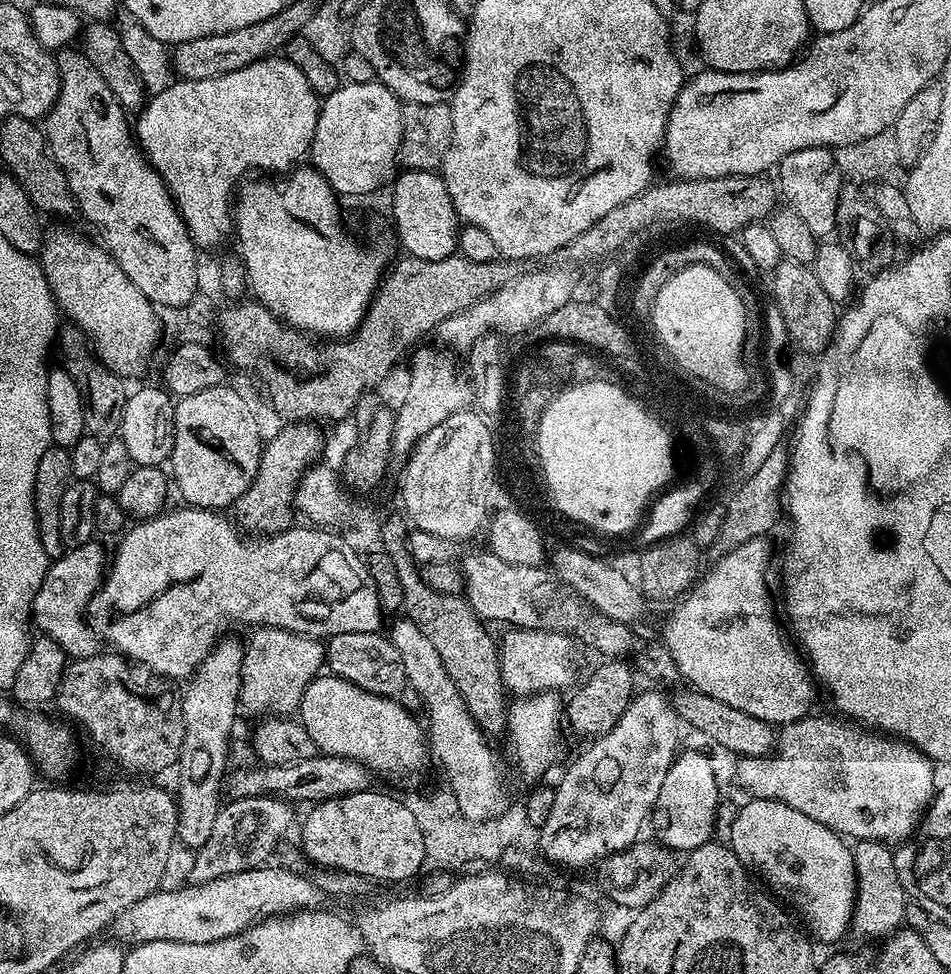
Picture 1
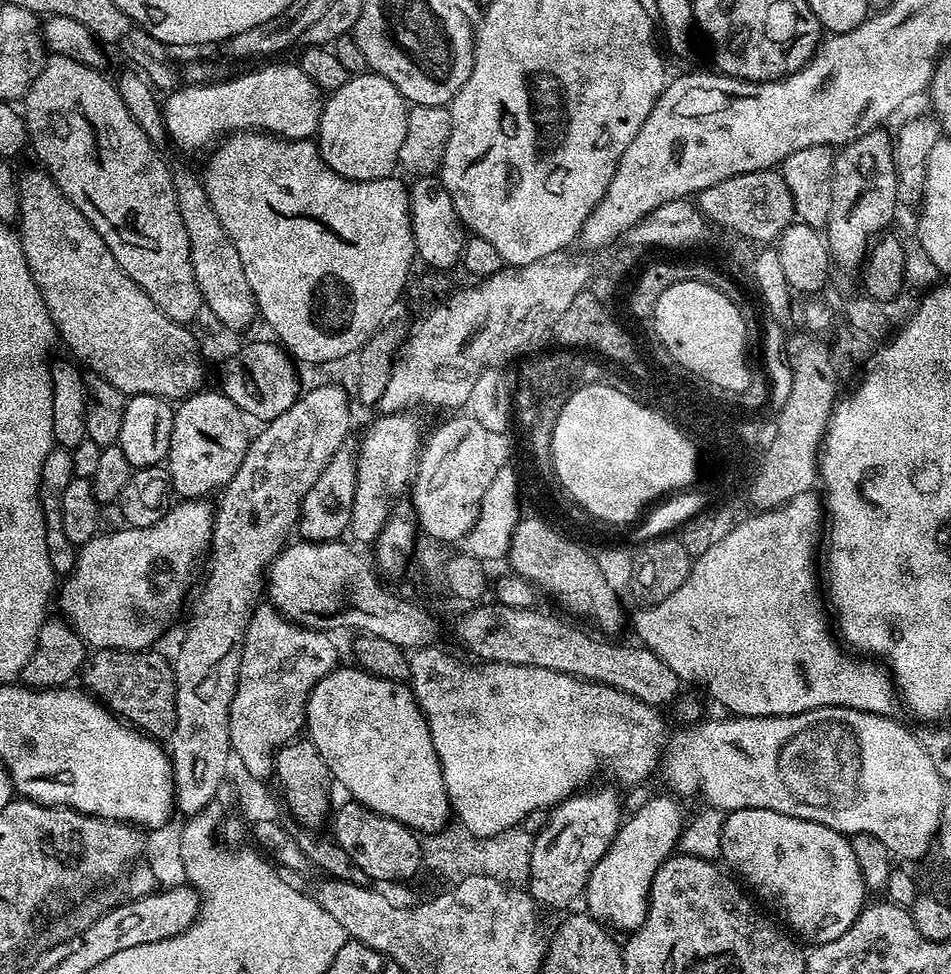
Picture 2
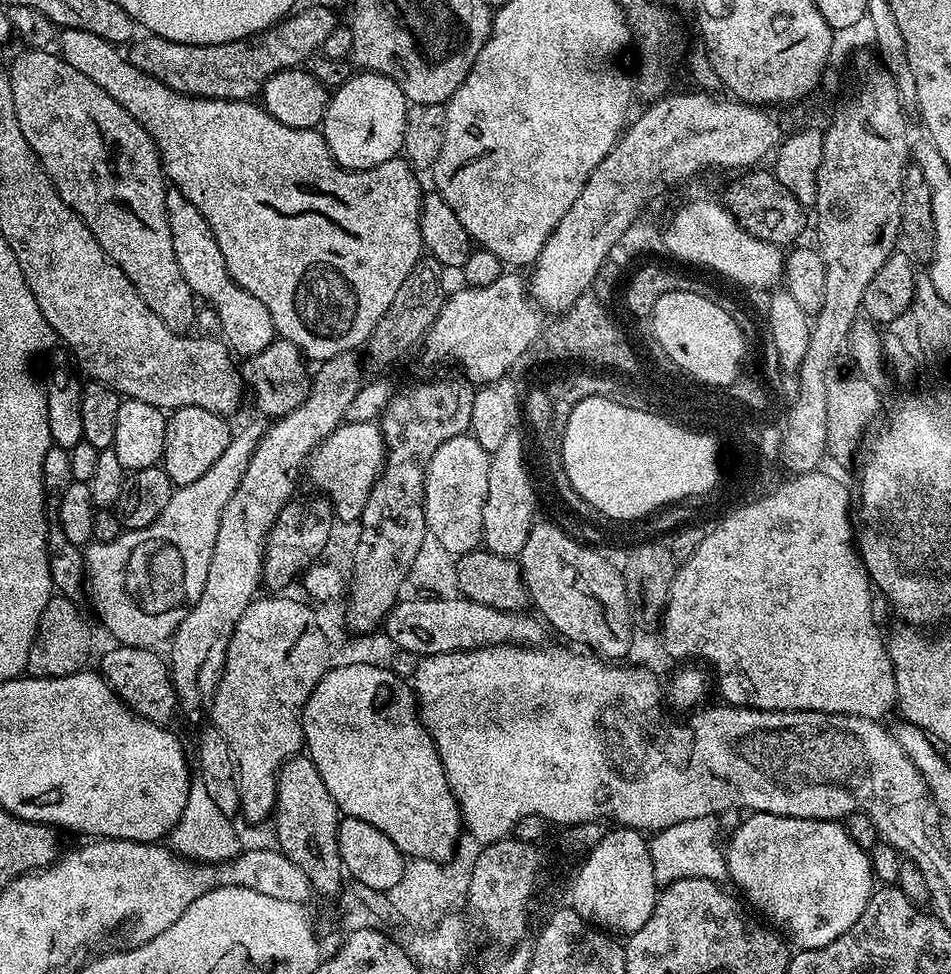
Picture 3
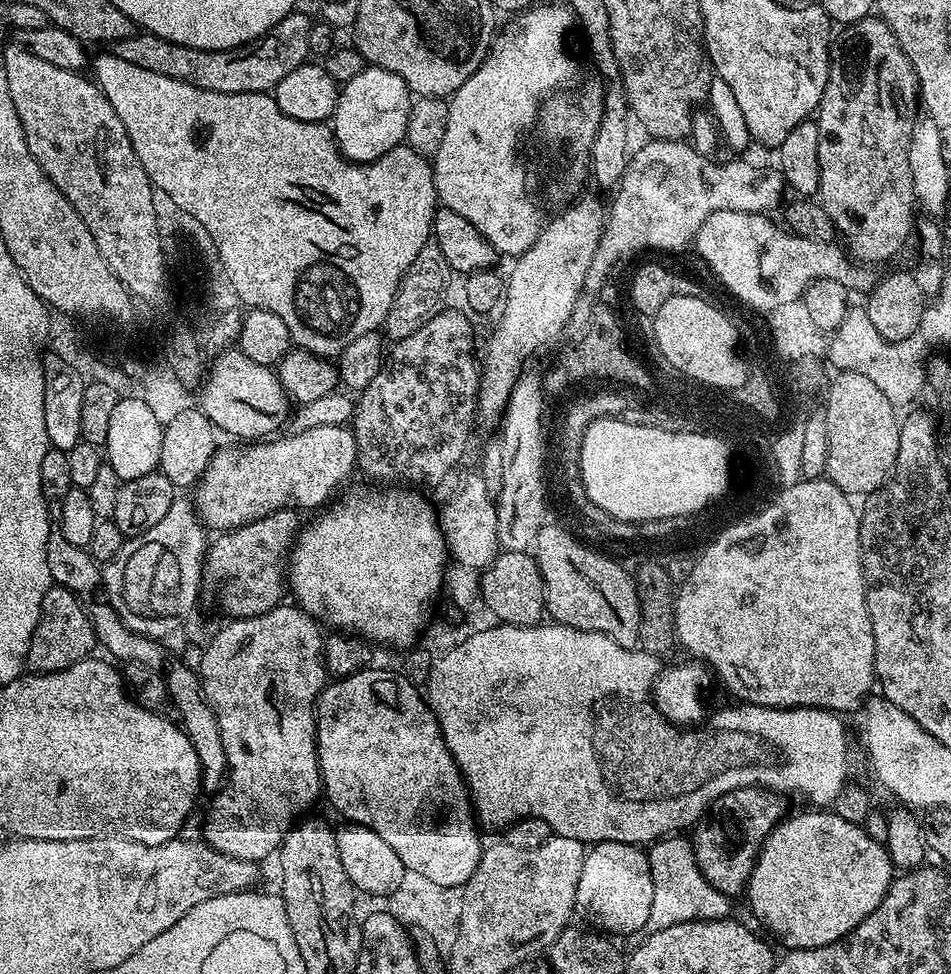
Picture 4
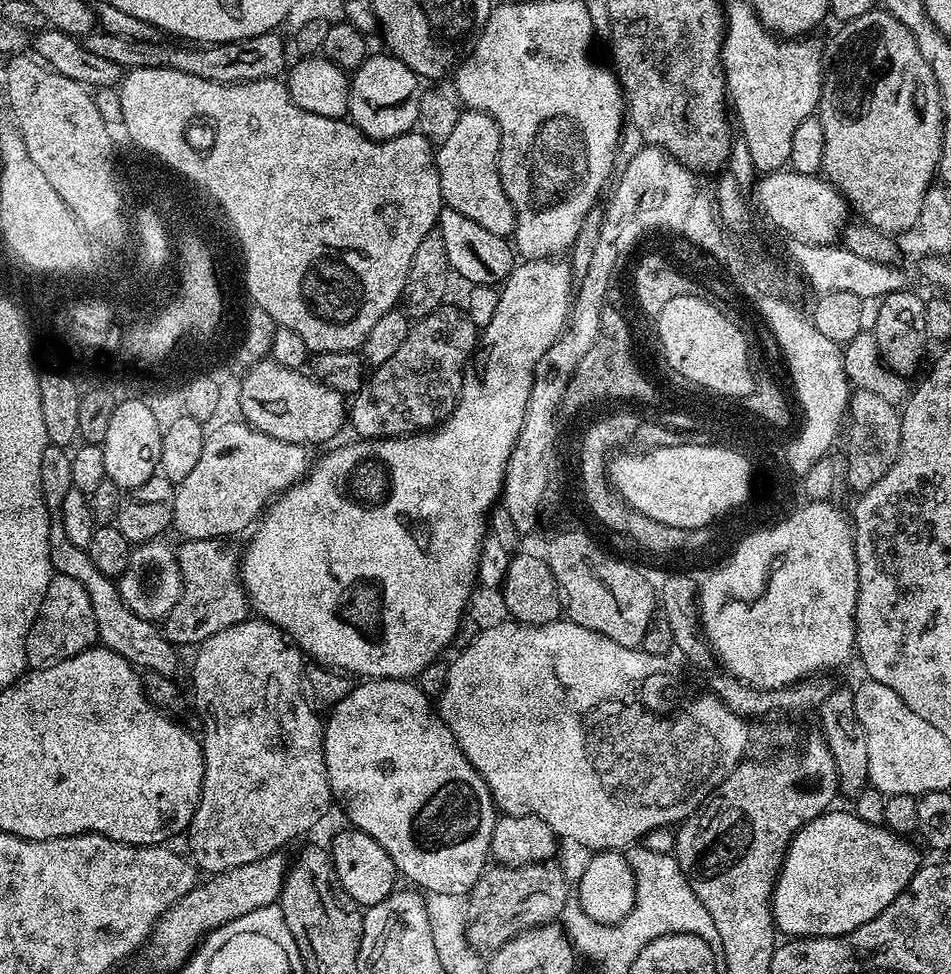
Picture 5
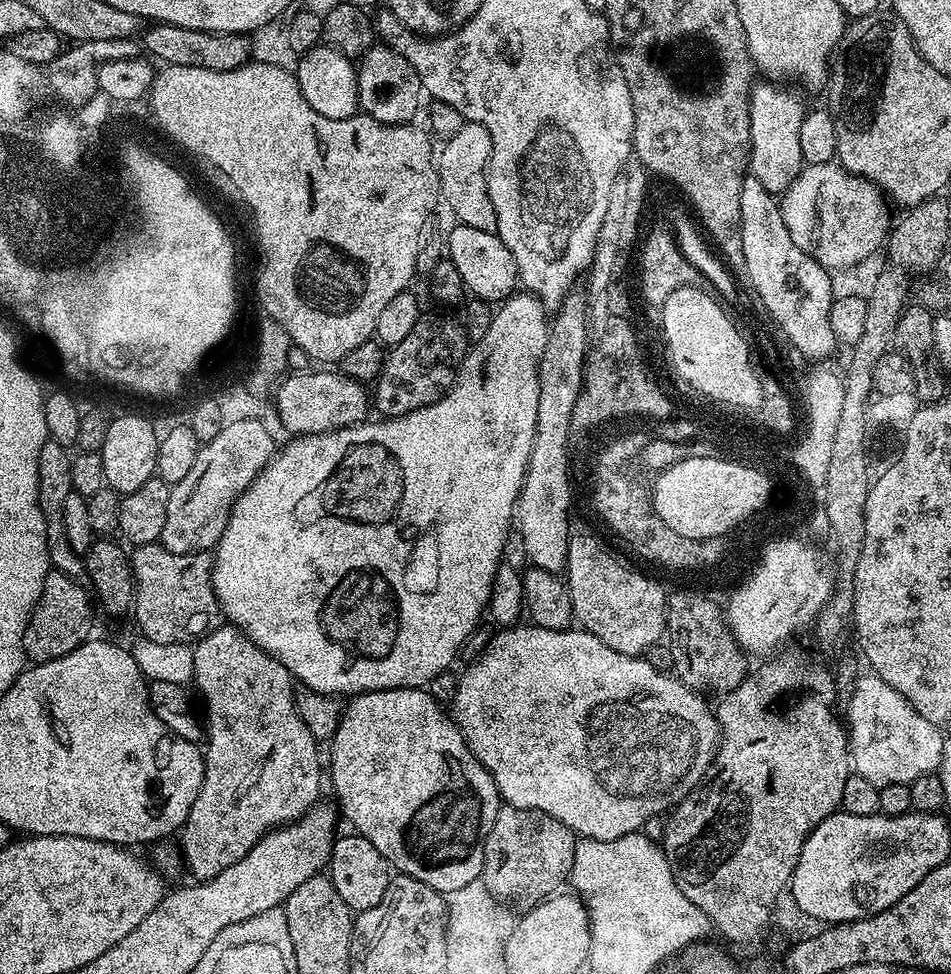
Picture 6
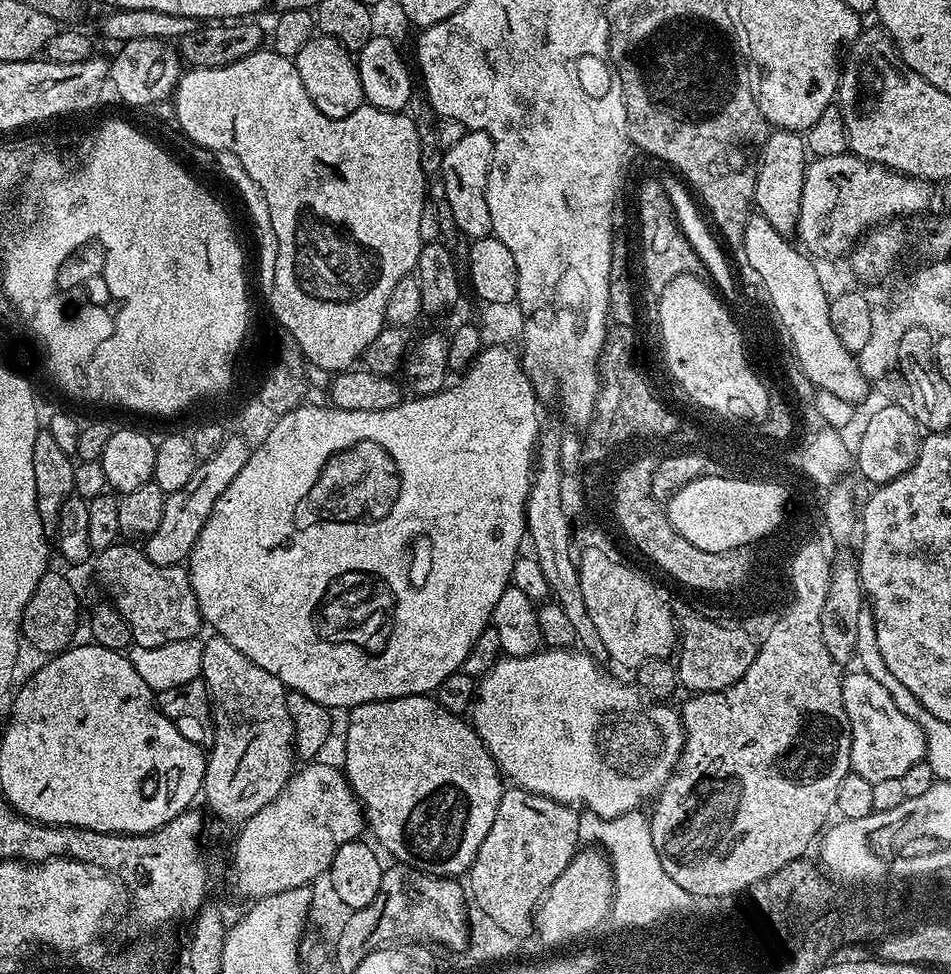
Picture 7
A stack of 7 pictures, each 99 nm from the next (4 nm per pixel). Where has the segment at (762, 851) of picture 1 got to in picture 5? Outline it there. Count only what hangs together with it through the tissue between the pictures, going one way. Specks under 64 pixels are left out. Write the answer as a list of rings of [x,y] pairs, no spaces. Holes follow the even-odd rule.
[[[829,810],[814,818],[790,842],[784,863],[780,865],[780,876],[772,892],[772,918],[788,938],[797,936],[837,936],[858,930],[870,918],[882,914],[920,869],[922,857],[916,853],[911,839],[898,835],[883,824],[871,825],[858,818],[852,810],[836,812]]]

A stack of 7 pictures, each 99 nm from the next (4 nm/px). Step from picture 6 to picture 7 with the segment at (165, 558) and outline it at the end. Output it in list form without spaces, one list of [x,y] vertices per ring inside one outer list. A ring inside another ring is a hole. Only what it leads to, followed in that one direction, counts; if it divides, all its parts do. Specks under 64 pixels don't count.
[[[135,543],[111,544],[95,557],[94,565],[101,582],[112,595],[108,595],[111,603],[132,628],[133,641],[142,647],[158,647],[199,637],[202,617],[187,567],[178,564],[158,566],[150,562],[143,547],[135,548],[132,544]]]

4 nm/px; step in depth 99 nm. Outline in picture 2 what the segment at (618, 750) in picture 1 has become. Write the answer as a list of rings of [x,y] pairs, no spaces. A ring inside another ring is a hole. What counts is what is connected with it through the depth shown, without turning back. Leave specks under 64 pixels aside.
[[[589,787],[573,795],[567,796],[562,803],[549,811],[548,822],[539,834],[533,837],[530,876],[526,885],[533,900],[541,907],[564,908],[567,904],[578,901],[585,895],[585,888],[591,871],[598,865],[599,859],[607,852],[620,830],[620,796],[612,788]]]

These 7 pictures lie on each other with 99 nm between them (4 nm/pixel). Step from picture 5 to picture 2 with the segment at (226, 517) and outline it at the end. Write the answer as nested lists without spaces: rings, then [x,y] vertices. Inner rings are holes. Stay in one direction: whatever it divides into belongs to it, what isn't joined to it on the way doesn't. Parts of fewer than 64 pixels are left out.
[[[411,411],[389,412],[377,415],[377,420],[369,426],[356,448],[356,489],[352,499],[352,522],[350,536],[356,540],[368,540],[374,542],[382,530],[382,526],[388,520],[393,509],[396,495],[409,487],[414,475],[418,453],[422,447],[422,435],[420,436],[420,420],[412,416]]]

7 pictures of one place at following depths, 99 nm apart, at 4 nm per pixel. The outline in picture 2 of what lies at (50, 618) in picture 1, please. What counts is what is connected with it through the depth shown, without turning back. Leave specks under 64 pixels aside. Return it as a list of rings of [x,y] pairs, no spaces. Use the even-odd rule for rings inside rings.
[[[181,499],[173,503],[166,515],[149,528],[125,526],[116,532],[97,534],[93,540],[79,545],[76,564],[63,577],[58,588],[63,619],[83,638],[89,649],[113,648],[123,652],[151,649],[160,636],[164,623],[175,614],[188,592],[196,559],[209,551],[212,543],[213,505],[207,499]]]

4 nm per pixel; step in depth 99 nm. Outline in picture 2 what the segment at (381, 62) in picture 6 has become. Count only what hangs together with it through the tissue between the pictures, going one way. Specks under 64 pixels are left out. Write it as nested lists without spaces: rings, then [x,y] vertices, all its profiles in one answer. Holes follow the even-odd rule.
[[[369,70],[353,75],[337,92],[324,100],[320,115],[320,153],[338,174],[351,180],[377,180],[393,175],[398,168],[402,138],[406,138],[409,103],[386,78]]]

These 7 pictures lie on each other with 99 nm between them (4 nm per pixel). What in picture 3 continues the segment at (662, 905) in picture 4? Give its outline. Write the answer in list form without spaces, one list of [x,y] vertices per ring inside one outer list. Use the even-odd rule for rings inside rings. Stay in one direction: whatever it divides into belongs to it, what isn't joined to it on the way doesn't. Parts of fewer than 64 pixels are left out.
[[[714,816],[689,818],[686,822],[666,826],[662,831],[655,833],[651,837],[649,850],[657,885],[672,884],[675,880],[681,880],[682,878],[706,878],[717,882],[727,881],[729,879],[728,861],[725,849],[722,847],[722,836],[720,840],[720,822]]]

